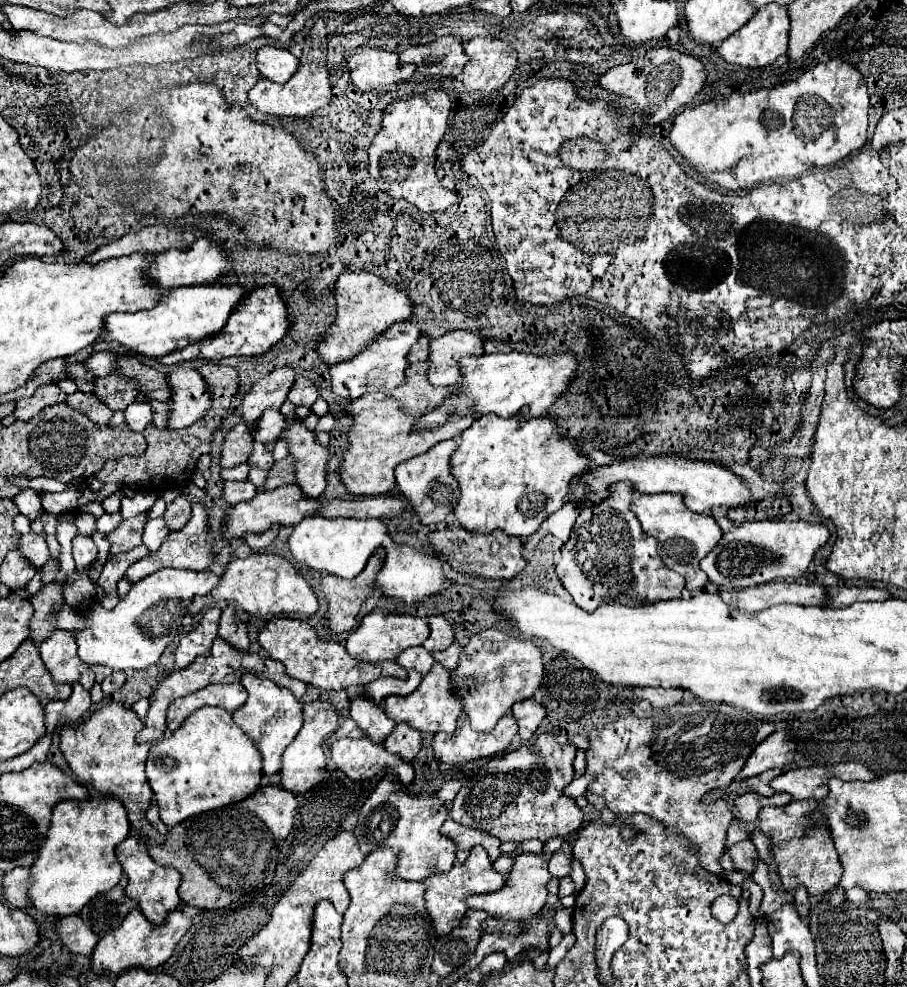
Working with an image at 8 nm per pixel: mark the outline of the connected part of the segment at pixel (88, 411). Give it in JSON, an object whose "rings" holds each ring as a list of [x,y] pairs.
{"rings":[[[76,391],[76,393],[72,393],[72,395],[66,397],[66,403],[72,409],[82,411],[96,425],[106,425],[108,419],[112,417],[112,411],[104,403],[100,403],[92,393],[80,393],[80,391]]]}

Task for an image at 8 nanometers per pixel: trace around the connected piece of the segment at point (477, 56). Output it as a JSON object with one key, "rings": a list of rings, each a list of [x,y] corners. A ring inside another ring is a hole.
{"rings":[[[474,37],[464,47],[468,63],[462,69],[466,91],[498,91],[516,69],[516,49],[500,39]]]}

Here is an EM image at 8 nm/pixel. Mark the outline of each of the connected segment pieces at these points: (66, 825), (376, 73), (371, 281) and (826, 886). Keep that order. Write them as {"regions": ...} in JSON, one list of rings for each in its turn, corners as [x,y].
{"regions":[[[[96,797],[88,801],[60,801],[54,807],[52,823],[44,845],[30,867],[28,899],[44,915],[74,915],[96,897],[112,889],[120,877],[122,867],[116,859],[116,845],[130,835],[130,823],[122,801],[112,797]]],[[[358,49],[352,57],[348,57],[348,65],[350,63],[354,63],[354,67],[348,67],[348,71],[356,93],[384,89],[396,83],[396,75],[400,71],[398,55],[384,49]]],[[[368,271],[344,273],[338,277],[336,285],[336,319],[330,329],[318,339],[316,347],[320,359],[326,365],[336,365],[348,357],[354,357],[392,323],[404,321],[412,315],[412,301],[408,299],[408,293],[398,285],[388,285]]],[[[812,799],[790,801],[784,807],[764,807],[758,813],[758,827],[770,837],[772,857],[778,867],[782,889],[786,891],[806,887],[810,895],[820,895],[832,891],[842,877],[842,867],[832,837],[828,833],[828,827],[826,825],[812,825],[812,829],[804,827],[804,817],[812,813],[816,805],[818,803]]]]}

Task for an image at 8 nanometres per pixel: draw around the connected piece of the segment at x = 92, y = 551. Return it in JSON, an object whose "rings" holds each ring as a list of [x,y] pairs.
{"rings":[[[76,535],[72,539],[72,557],[76,563],[76,571],[82,571],[84,567],[88,567],[98,555],[98,549],[92,541],[92,537],[84,537],[84,535]]]}

